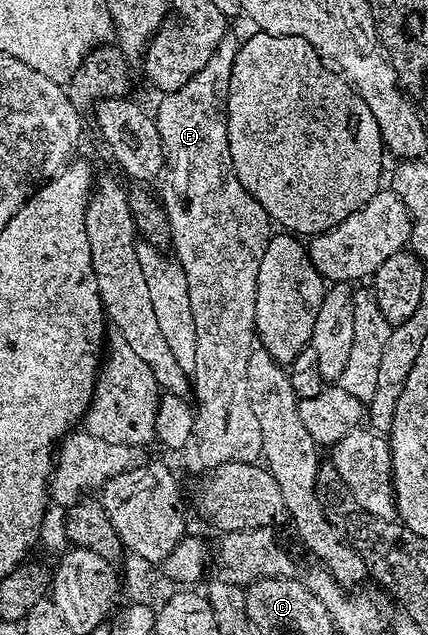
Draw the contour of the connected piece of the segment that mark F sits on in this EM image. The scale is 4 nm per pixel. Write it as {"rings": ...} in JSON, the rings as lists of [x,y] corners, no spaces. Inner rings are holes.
{"rings":[[[226,33],[223,41],[215,49],[211,61],[183,85],[183,89],[171,91],[160,96],[161,104],[155,110],[157,128],[159,129],[159,141],[163,145],[163,157],[165,166],[163,174],[160,176],[161,195],[159,202],[165,211],[167,221],[171,225],[171,248],[176,262],[180,263],[183,273],[187,277],[187,293],[191,297],[191,317],[195,321],[195,329],[191,336],[193,342],[193,371],[191,367],[191,395],[197,398],[195,402],[195,414],[193,417],[193,437],[192,442],[197,443],[197,459],[205,466],[205,469],[212,469],[224,463],[257,463],[261,459],[261,446],[263,445],[263,433],[259,429],[255,413],[251,410],[251,401],[247,398],[247,361],[249,355],[255,350],[255,297],[257,296],[257,282],[259,281],[259,261],[263,261],[263,249],[267,249],[271,238],[271,220],[263,205],[243,189],[239,177],[233,168],[231,153],[229,152],[229,138],[227,137],[227,97],[229,96],[229,86],[231,85],[231,65],[235,65],[235,53],[239,46],[239,39],[233,33]]]}

